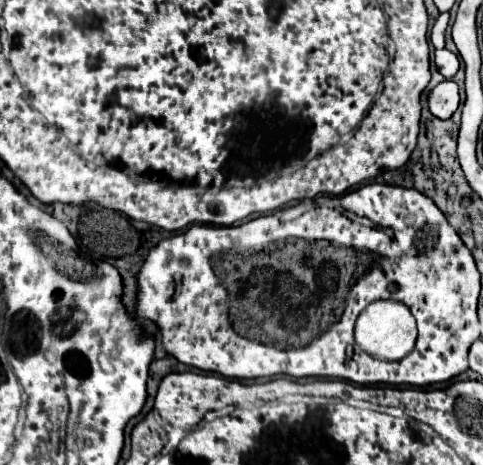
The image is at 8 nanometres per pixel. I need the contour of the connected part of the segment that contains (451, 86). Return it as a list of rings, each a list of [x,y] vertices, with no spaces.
[[[444,80],[442,84],[438,84],[436,88],[430,90],[428,104],[430,104],[430,112],[434,116],[438,116],[442,120],[448,120],[460,104],[458,84],[454,80]]]

